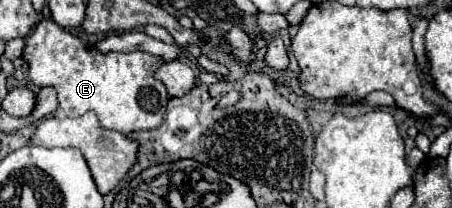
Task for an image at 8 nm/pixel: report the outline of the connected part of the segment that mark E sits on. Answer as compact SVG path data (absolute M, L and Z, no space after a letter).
M41 19L23 49L23 59L29 65L27 75L31 83L53 87L59 107L67 117L81 117L87 111L95 111L105 129L123 135L155 129L163 123L169 95L165 85L153 77L163 61L149 53L99 53L93 43L83 41L53 19Z

